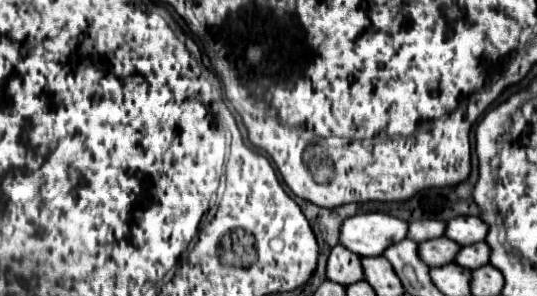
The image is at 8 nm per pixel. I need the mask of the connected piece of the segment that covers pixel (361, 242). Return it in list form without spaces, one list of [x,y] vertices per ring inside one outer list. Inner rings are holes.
[[[364,213],[364,215],[354,215],[344,221],[340,243],[360,257],[378,257],[388,245],[402,241],[406,237],[406,231],[408,231],[408,223],[402,219],[396,219],[386,213]]]

